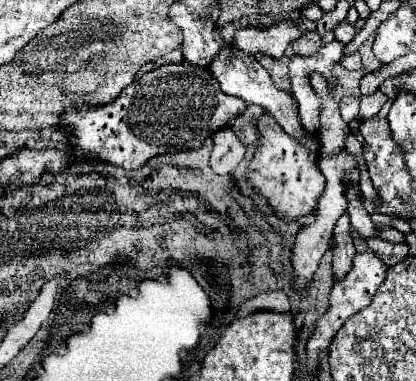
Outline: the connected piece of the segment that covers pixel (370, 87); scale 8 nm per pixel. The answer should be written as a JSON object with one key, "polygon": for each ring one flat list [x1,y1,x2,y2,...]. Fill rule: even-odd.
{"polygon":[[378,70,378,72,370,72,370,74,366,74,366,76,362,78,362,82,360,82,360,92,362,92,362,94,374,94,384,80,386,80,386,78,380,76,380,70]]}

